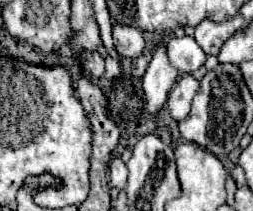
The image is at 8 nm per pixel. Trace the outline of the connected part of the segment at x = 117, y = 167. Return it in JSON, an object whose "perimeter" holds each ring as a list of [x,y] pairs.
{"perimeter":[[[113,156],[113,160],[109,162],[109,178],[111,178],[111,186],[115,186],[117,190],[125,188],[125,182],[127,182],[127,166],[123,164],[121,156]]]}

